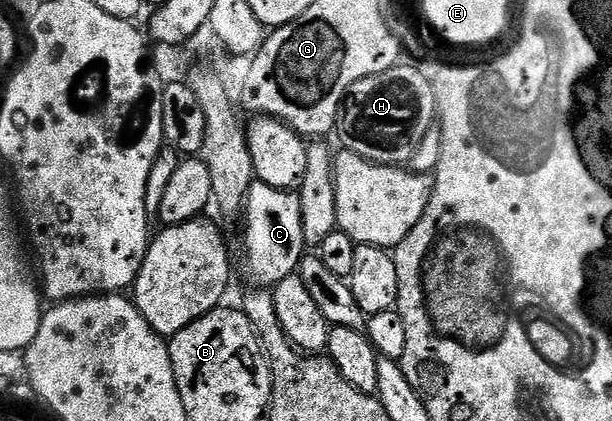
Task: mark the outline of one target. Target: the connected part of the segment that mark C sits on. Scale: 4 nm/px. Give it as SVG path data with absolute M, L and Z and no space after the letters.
M255 182L247 194L243 205L243 221L245 220L245 248L249 253L245 256L245 264L249 267L249 276L257 286L272 286L283 278L294 275L298 271L301 259L306 255L307 247L303 236L300 198L296 191L287 188L276 188Z

